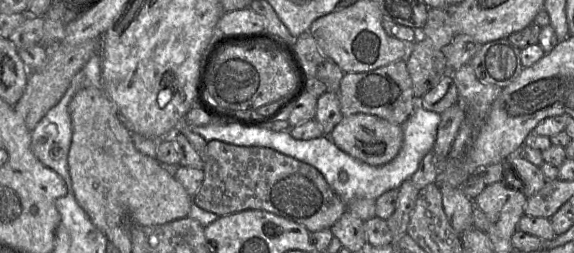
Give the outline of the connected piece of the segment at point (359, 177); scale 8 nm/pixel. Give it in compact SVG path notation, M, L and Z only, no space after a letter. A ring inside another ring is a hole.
M417 106L403 126L403 144L397 156L381 166L364 163L339 149L329 136L312 140L297 140L289 132L274 132L262 127L243 127L226 121L213 121L205 126L193 126L191 131L202 136L207 142L218 140L237 146L258 146L274 149L284 155L312 165L318 169L336 194L348 205L354 200L377 199L382 194L398 189L416 172L426 154L432 152L436 140L441 114Z

